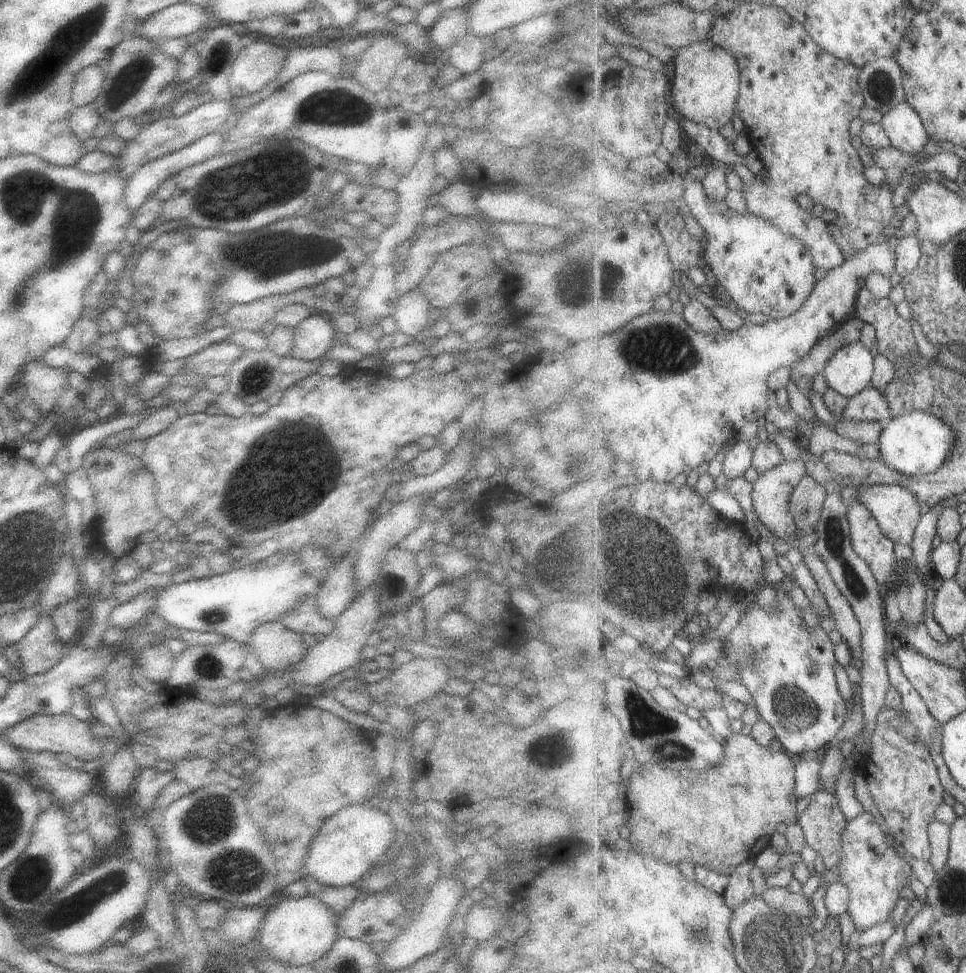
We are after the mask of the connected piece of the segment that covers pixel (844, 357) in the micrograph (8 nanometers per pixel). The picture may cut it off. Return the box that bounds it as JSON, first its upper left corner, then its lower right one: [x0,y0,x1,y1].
[823,341,875,399]

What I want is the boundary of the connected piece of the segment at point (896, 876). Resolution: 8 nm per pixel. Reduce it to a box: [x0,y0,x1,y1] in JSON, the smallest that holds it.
[837,810,913,932]

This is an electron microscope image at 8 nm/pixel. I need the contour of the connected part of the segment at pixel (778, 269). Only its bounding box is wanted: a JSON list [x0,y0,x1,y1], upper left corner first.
[683,176,817,319]

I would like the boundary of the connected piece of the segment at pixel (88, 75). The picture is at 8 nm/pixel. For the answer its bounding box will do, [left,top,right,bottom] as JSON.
[70,64,105,108]

